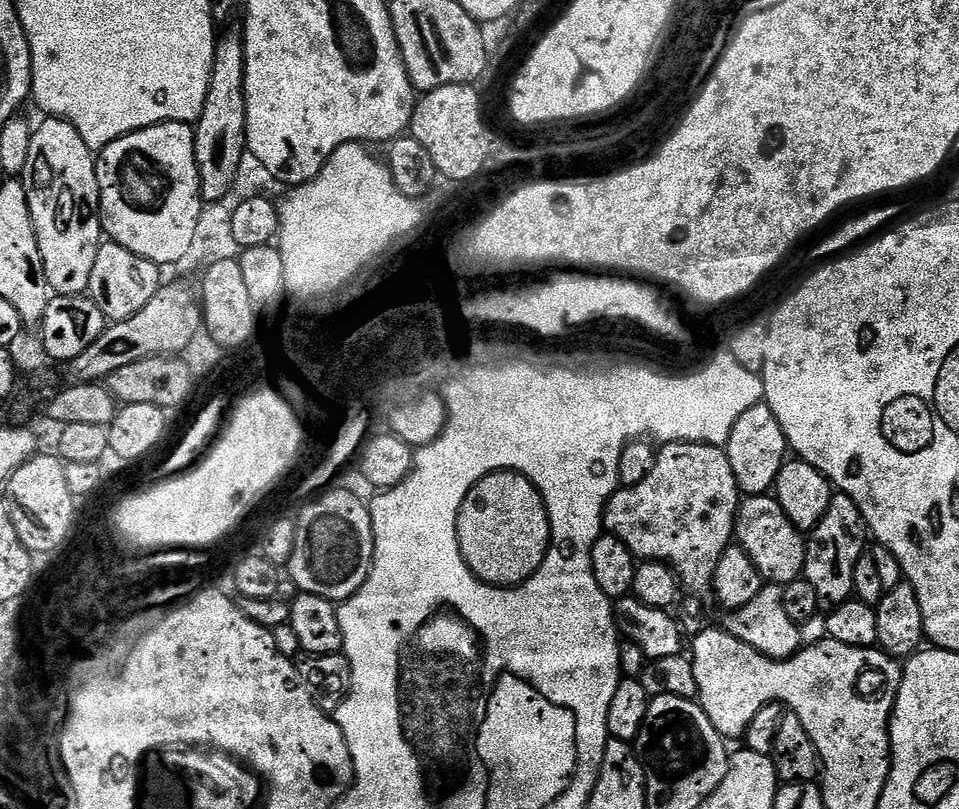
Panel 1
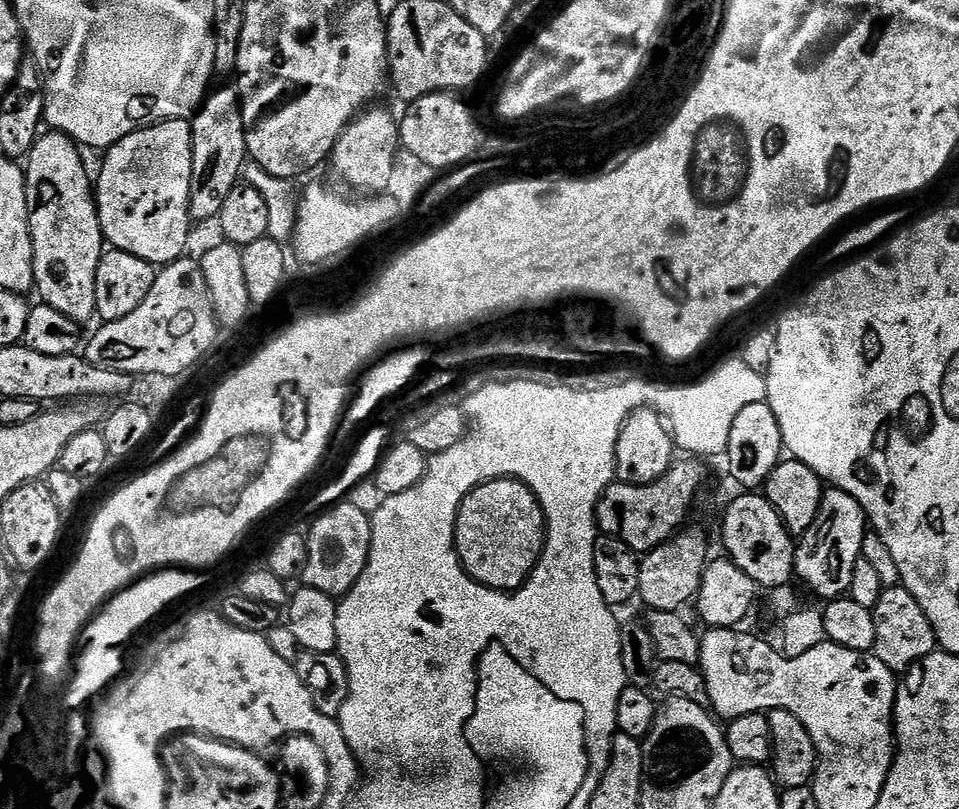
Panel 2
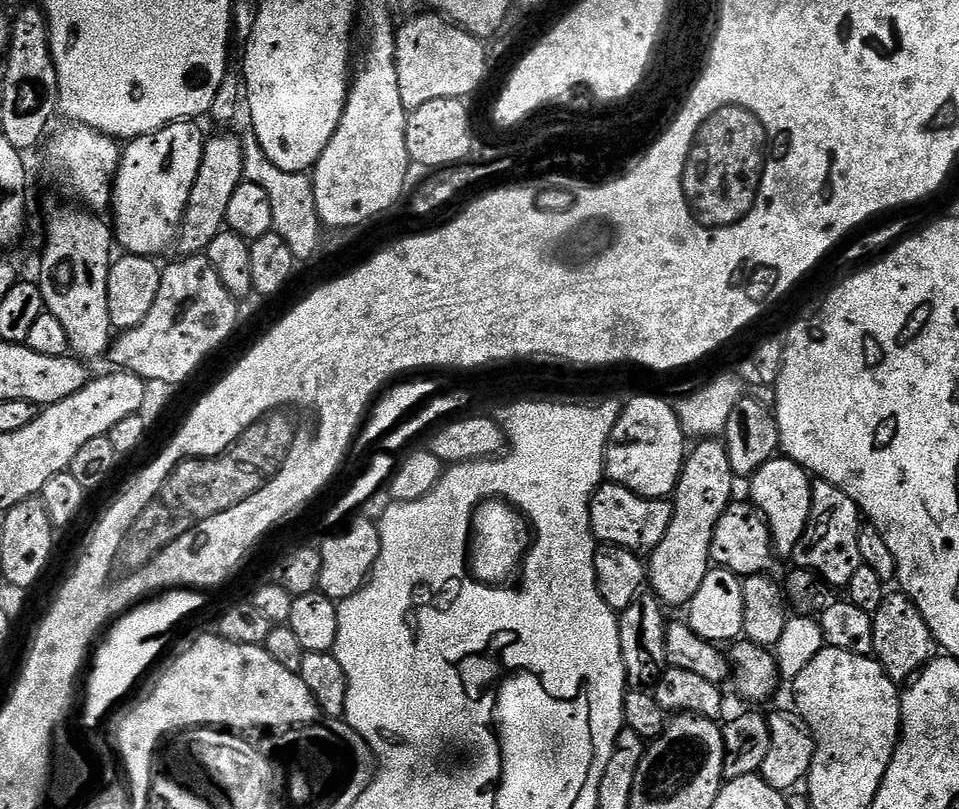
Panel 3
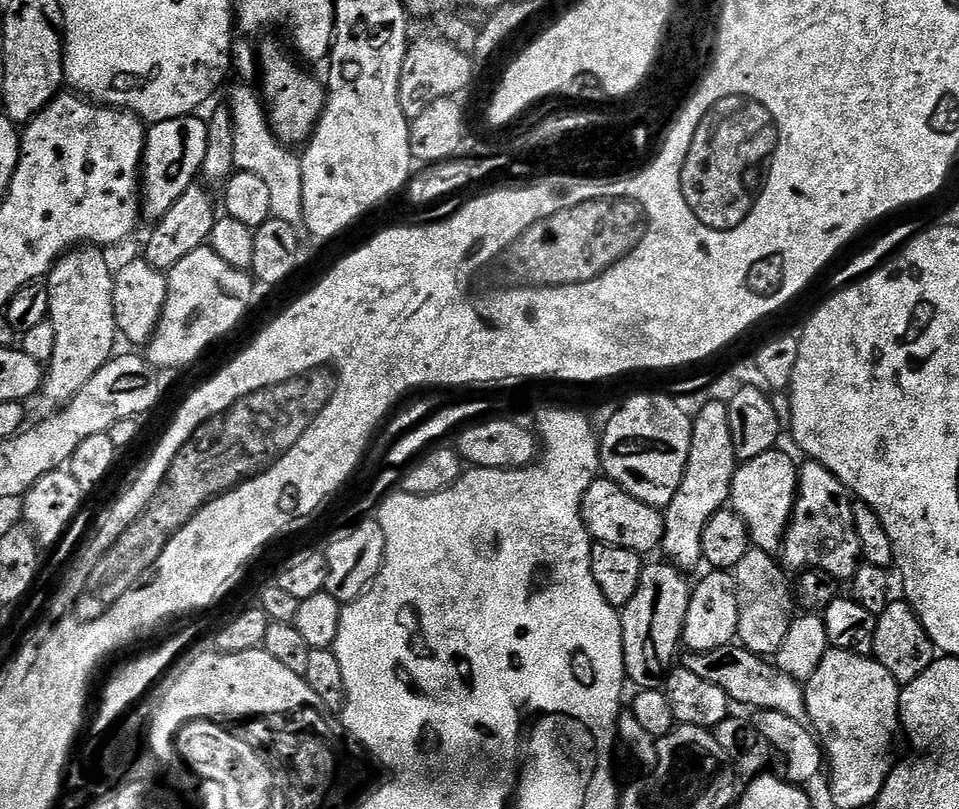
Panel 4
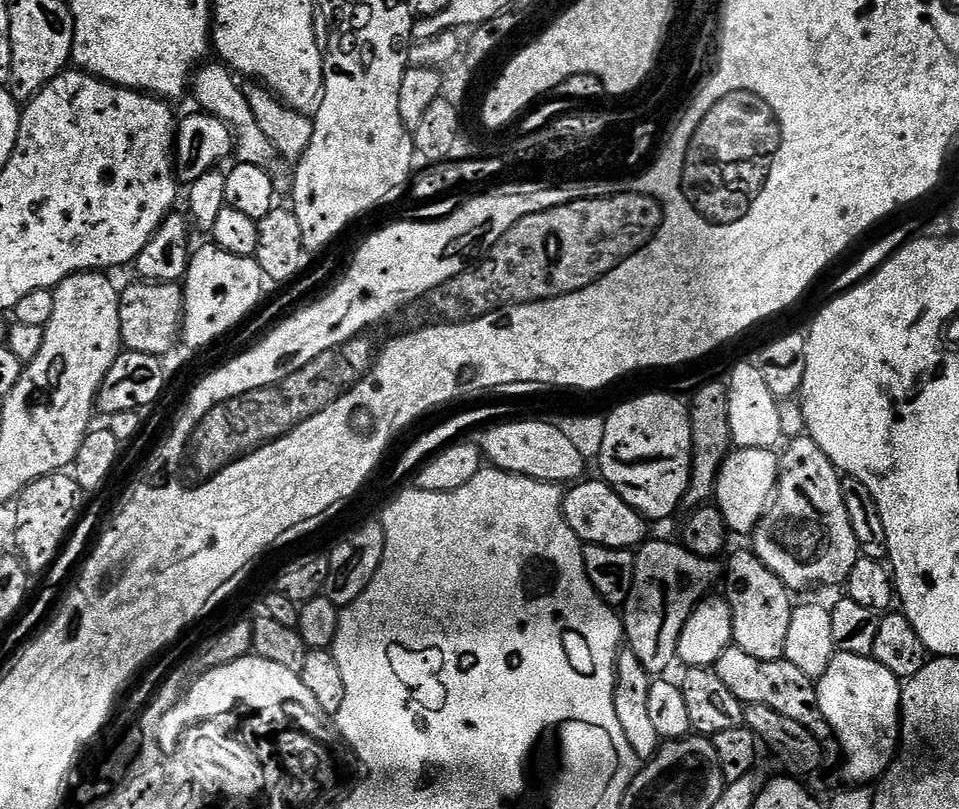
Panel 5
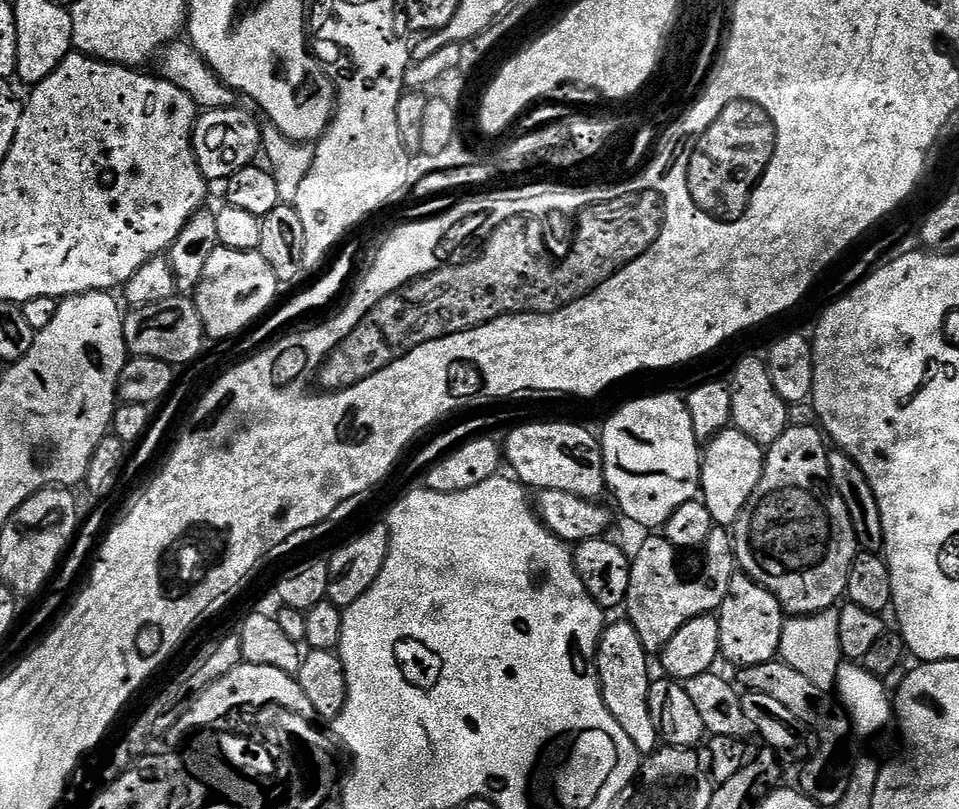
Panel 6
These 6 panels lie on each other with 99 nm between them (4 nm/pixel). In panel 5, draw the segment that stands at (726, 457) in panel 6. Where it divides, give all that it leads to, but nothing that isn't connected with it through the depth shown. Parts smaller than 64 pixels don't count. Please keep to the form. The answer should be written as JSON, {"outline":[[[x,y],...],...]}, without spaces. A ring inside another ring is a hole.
{"outline":[[[736,448],[724,459],[714,493],[715,507],[720,509],[729,533],[736,532],[744,538],[751,537],[760,525],[768,506],[776,495],[776,484],[780,481],[780,456],[773,450],[750,450]]]}

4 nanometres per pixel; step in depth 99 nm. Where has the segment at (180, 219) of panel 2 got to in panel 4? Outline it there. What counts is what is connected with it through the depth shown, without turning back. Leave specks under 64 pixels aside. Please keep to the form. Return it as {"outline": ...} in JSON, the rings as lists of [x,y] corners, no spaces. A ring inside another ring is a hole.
{"outline":[[[196,114],[182,118],[170,118],[166,122],[153,124],[147,129],[142,165],[142,212],[145,217],[149,216],[149,221],[161,220],[166,214],[166,210],[170,210],[170,206],[174,206],[174,202],[178,202],[178,198],[182,198],[182,194],[186,194],[189,186],[197,183],[198,177],[201,175],[206,158],[208,126],[203,119],[199,120],[200,118]]]}

